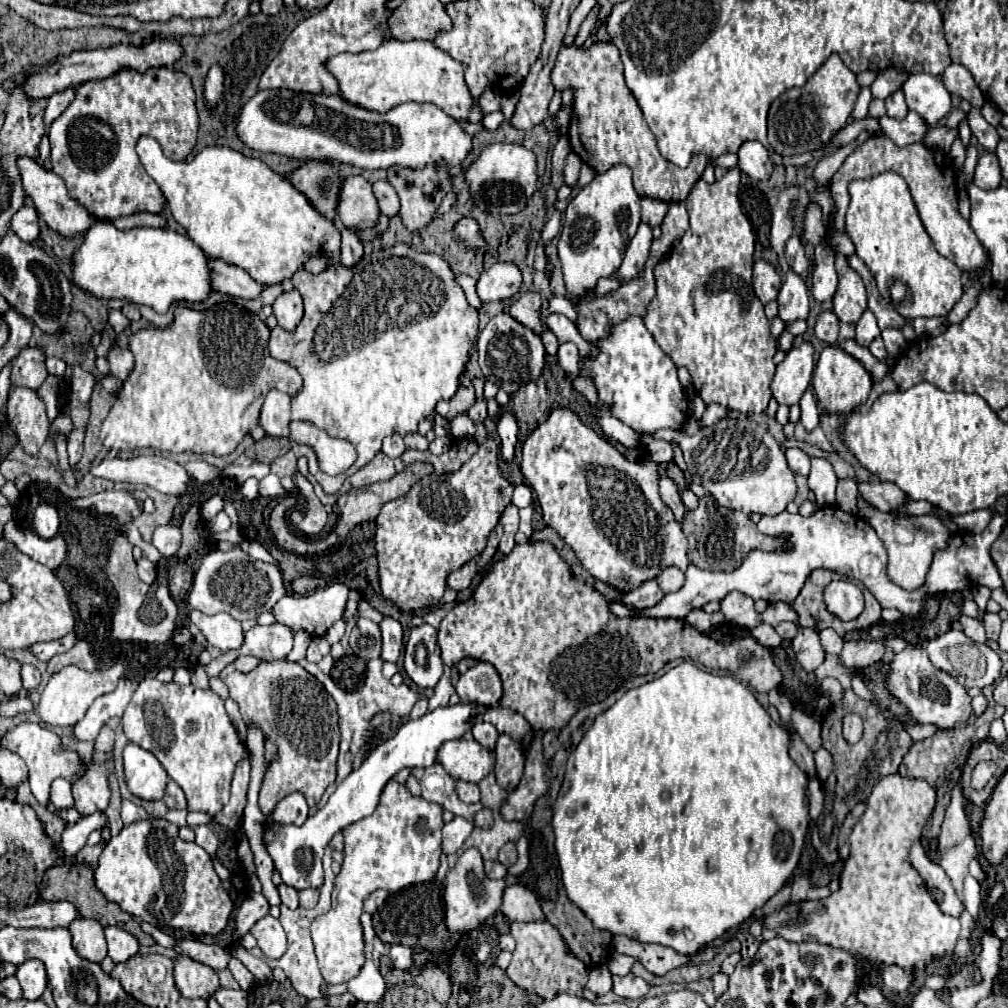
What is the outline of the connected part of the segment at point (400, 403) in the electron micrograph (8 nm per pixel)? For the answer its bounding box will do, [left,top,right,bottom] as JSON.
[259,243,479,493]

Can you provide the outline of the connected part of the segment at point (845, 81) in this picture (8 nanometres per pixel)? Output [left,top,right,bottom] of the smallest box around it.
[767,53,861,157]

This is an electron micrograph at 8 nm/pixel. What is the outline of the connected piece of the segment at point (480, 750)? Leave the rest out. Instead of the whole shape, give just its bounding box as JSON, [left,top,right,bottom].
[437,739,495,783]

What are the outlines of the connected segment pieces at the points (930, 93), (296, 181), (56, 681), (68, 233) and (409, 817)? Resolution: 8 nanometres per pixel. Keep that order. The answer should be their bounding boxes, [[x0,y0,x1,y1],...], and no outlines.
[[903,73,951,125],[289,161,343,221],[39,663,125,727],[17,157,95,237],[311,779,443,983]]

